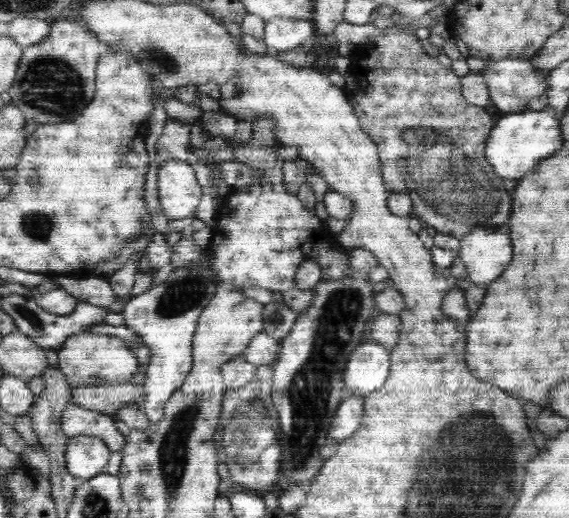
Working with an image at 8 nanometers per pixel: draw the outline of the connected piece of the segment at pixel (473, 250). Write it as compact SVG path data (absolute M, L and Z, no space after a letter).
M508 227L470 230L461 240L458 253L472 284L496 281L512 261Z

